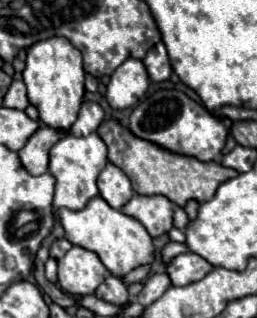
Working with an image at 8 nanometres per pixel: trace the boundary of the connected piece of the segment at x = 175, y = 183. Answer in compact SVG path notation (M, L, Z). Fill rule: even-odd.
M118 120L102 122L96 132L108 148L108 160L112 164L116 164L124 174L128 174L134 192L144 194L144 196L164 194L166 198L170 198L178 206L184 206L190 198L206 202L214 196L216 188L224 180L230 180L232 176L238 174L236 170L226 168L218 162L202 162L192 156L168 152L166 148L152 144L150 140L140 140L138 136L132 136L132 132L128 132L128 126L122 126Z

